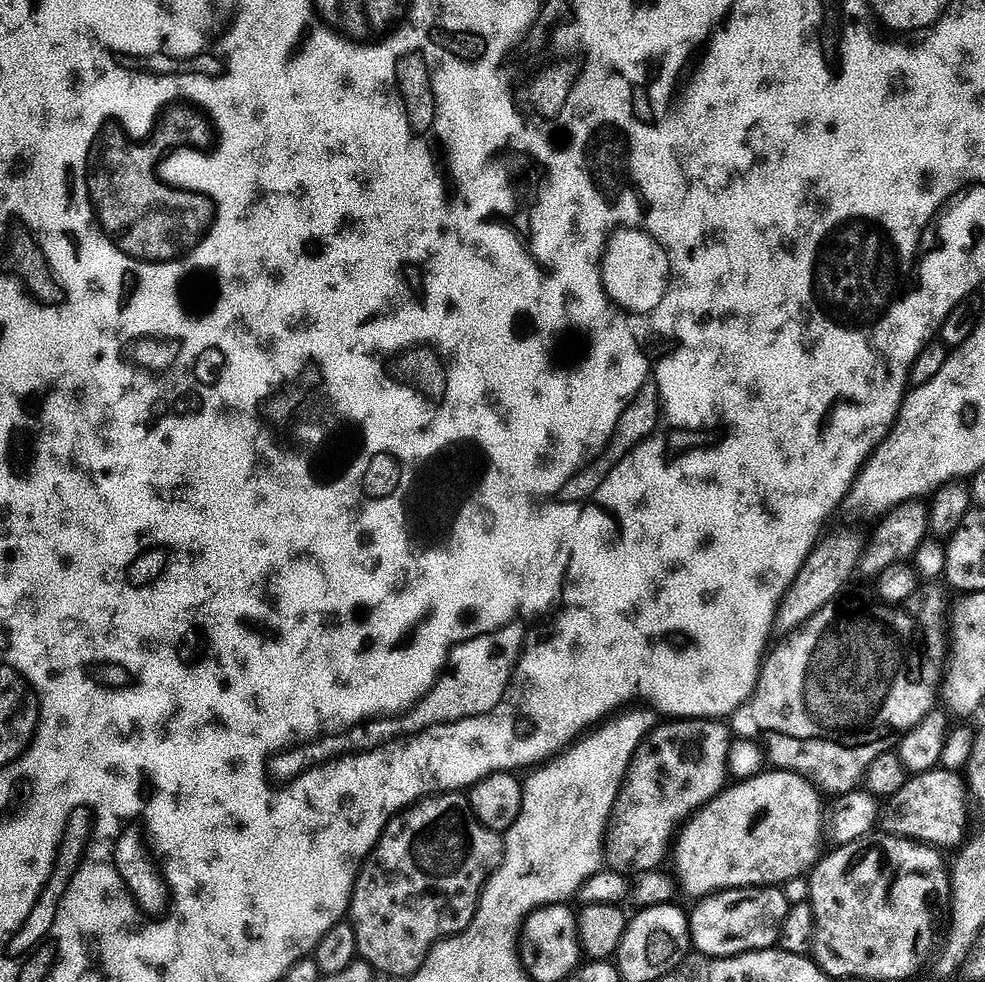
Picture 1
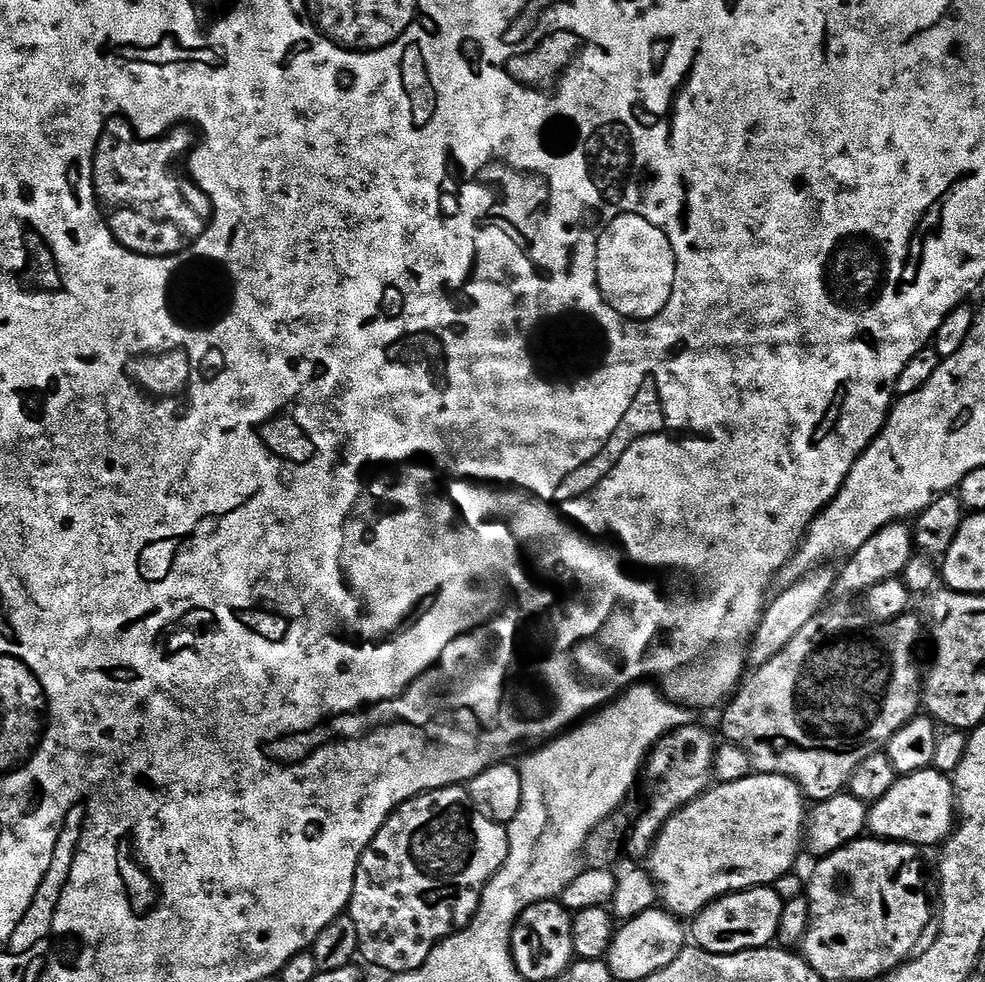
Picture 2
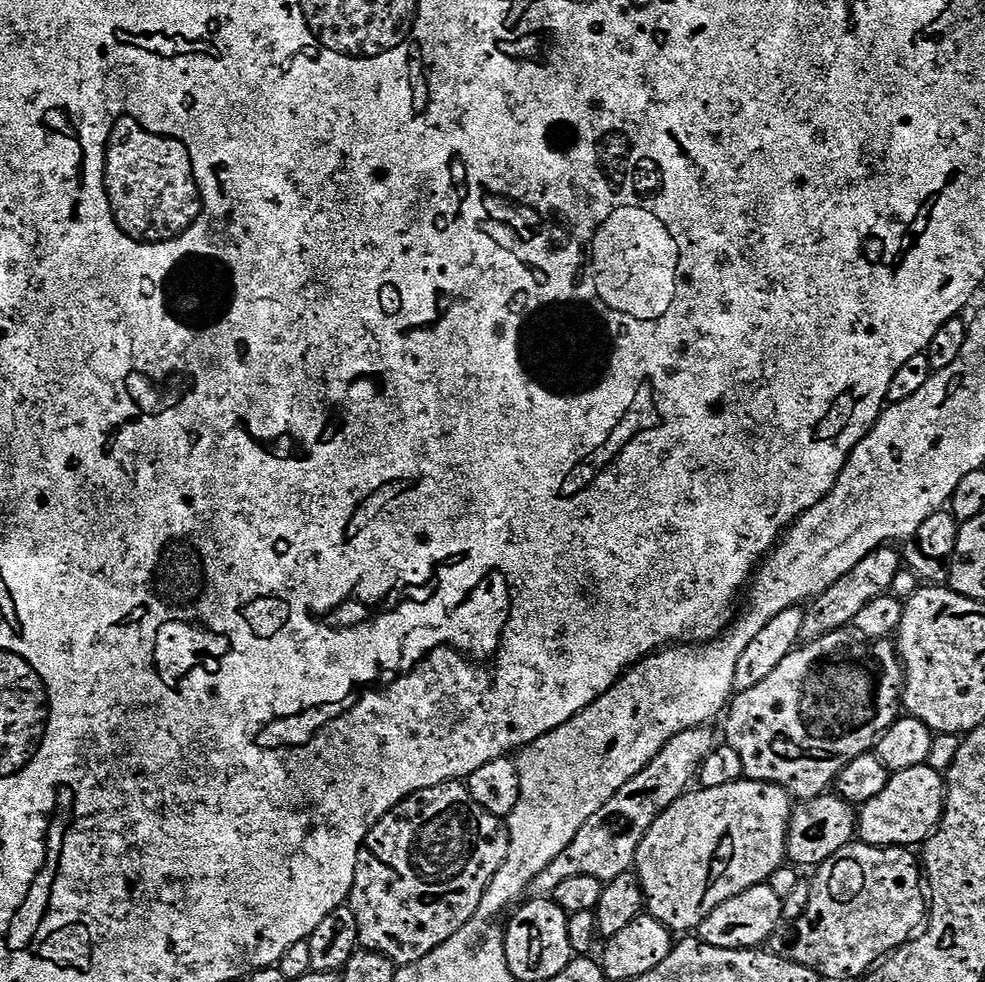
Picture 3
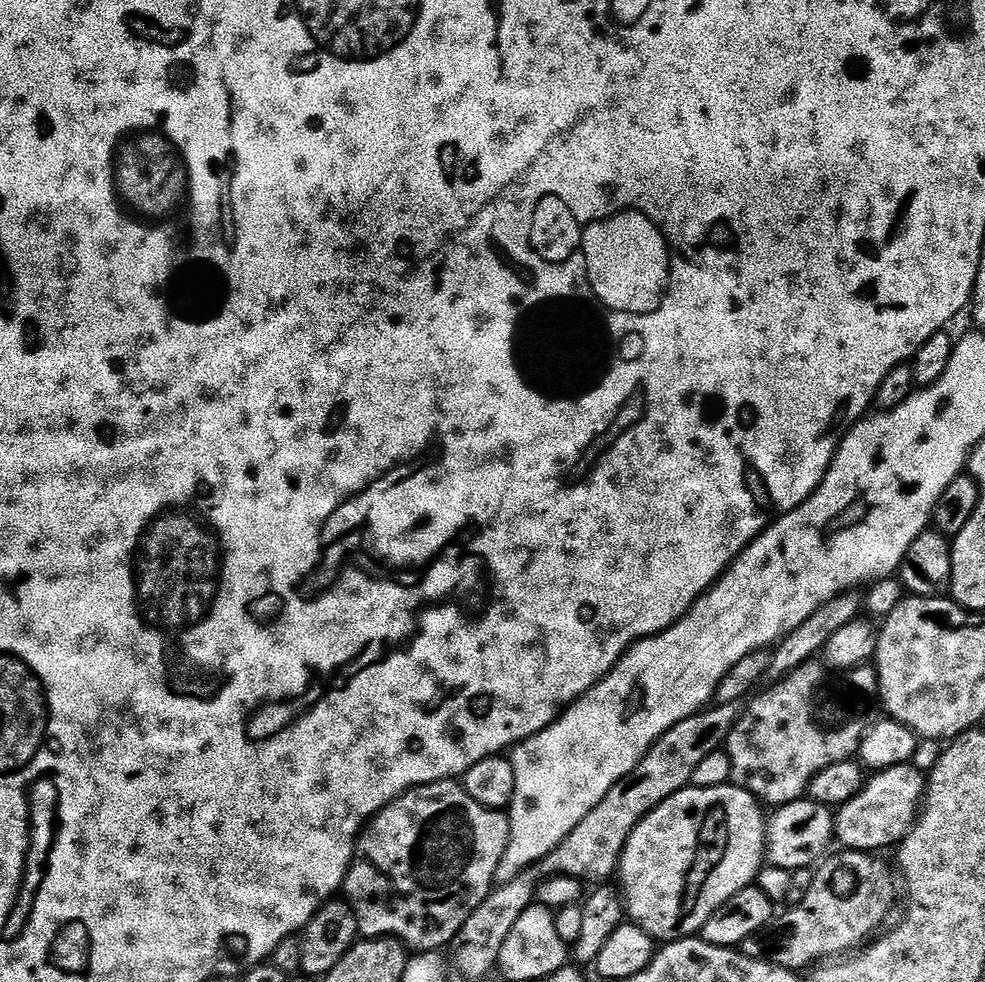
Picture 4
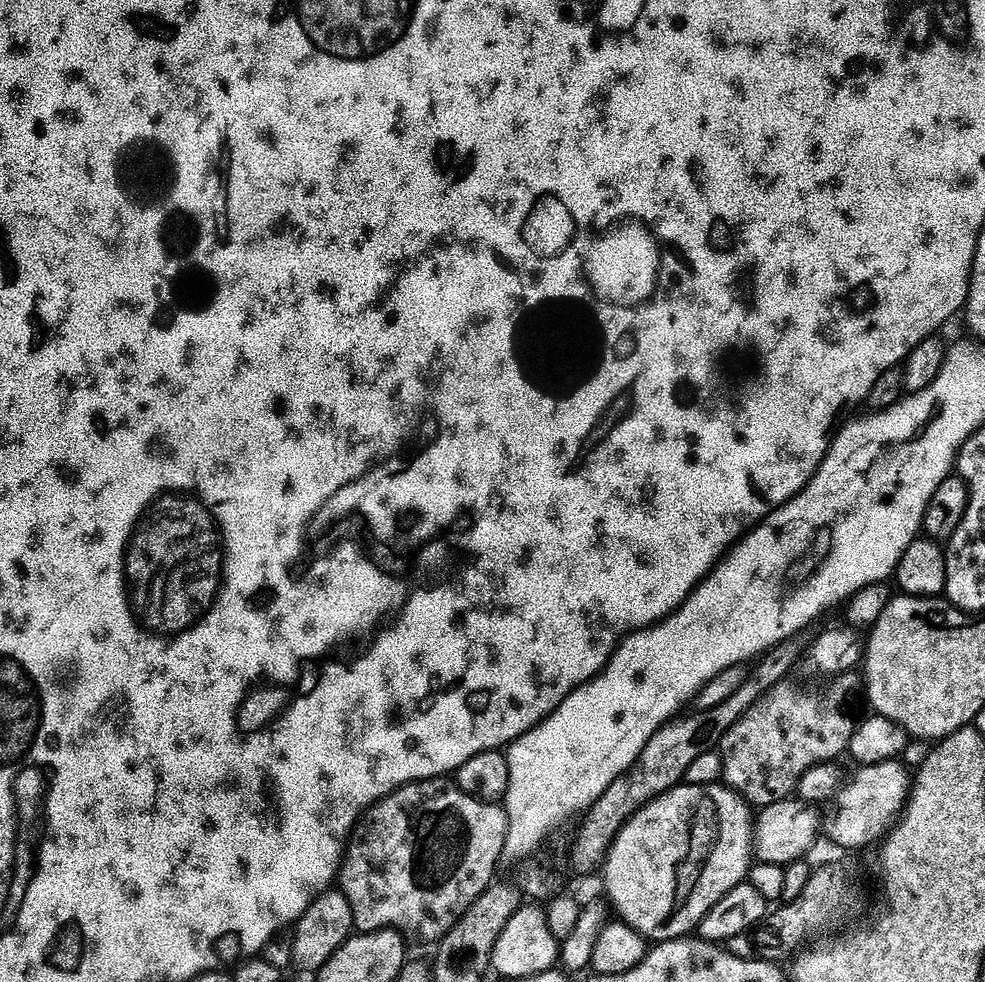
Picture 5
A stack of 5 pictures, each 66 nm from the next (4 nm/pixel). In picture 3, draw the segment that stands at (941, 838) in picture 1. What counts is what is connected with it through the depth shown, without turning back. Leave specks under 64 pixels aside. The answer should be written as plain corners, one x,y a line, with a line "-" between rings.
927,762
901,772
893,771
885,789
862,804
858,812
858,836
863,843
879,848
912,848
923,845
939,828
944,814
946,780
931,766

